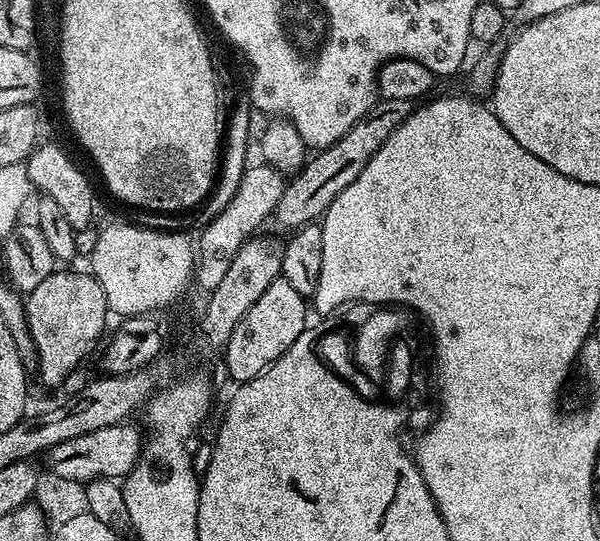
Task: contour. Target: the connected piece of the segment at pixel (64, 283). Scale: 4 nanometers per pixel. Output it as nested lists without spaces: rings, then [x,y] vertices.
[[[56,270],[51,276],[44,278],[44,282],[36,286],[36,290],[29,292],[25,301],[28,330],[32,334],[32,342],[36,346],[38,355],[37,379],[54,388],[57,384],[64,383],[81,366],[82,359],[94,347],[95,349],[99,347],[107,331],[108,309],[104,290],[89,271]]]

